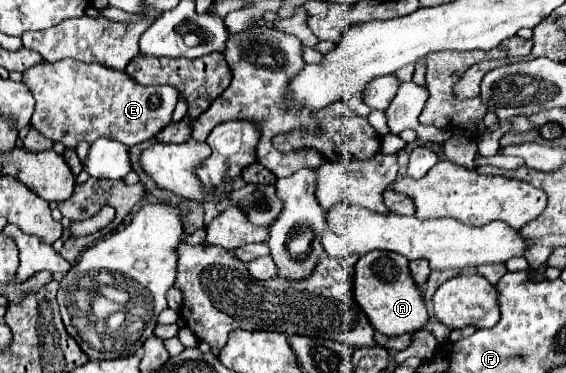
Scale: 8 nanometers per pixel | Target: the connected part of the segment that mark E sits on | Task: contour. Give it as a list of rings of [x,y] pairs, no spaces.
[[[76,60],[32,66],[22,74],[20,82],[34,96],[32,126],[46,138],[62,142],[66,148],[76,148],[80,140],[94,142],[100,136],[126,146],[150,140],[170,124],[178,102],[178,90],[172,86],[138,86],[126,72]]]

